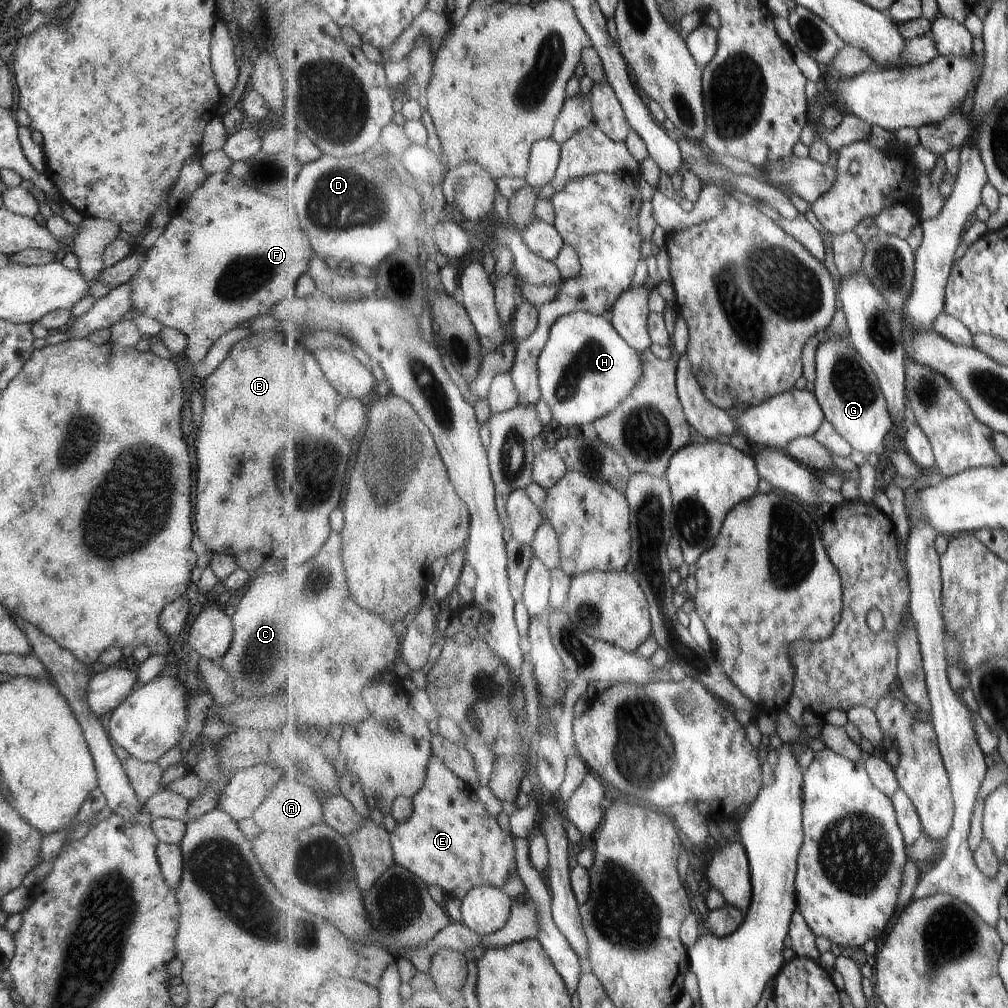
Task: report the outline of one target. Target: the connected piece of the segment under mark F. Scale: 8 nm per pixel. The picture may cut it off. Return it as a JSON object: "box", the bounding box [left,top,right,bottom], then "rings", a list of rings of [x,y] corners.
{"box":[125,171,317,365],"rings":[[[228,171],[206,175],[201,182],[201,186],[197,186],[195,190],[189,194],[187,202],[185,202],[183,206],[179,206],[172,214],[165,229],[159,234],[153,246],[147,248],[145,258],[141,260],[137,272],[133,272],[133,276],[125,282],[125,284],[131,286],[131,290],[129,290],[129,300],[132,303],[132,312],[140,313],[157,320],[162,328],[170,327],[185,334],[186,348],[184,349],[184,353],[187,359],[189,359],[193,365],[201,362],[207,355],[209,346],[211,346],[217,338],[225,334],[225,332],[238,326],[248,324],[255,316],[258,316],[258,314],[268,313],[269,308],[271,308],[275,302],[281,300],[281,298],[297,297],[299,278],[309,273],[310,264],[317,255],[313,246],[311,246],[310,237],[307,235],[307,232],[301,228],[301,218],[295,206],[295,202],[293,202],[293,206],[287,206],[286,201],[281,201],[279,198],[257,192],[254,188],[245,185],[240,179],[233,178]]]}

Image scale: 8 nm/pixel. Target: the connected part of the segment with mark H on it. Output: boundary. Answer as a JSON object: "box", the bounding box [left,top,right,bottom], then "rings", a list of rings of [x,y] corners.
{"box":[538,311,643,426],"rings":[[[578,311],[555,324],[538,361],[541,399],[561,426],[581,426],[613,412],[639,384],[643,361],[603,316]]]}

